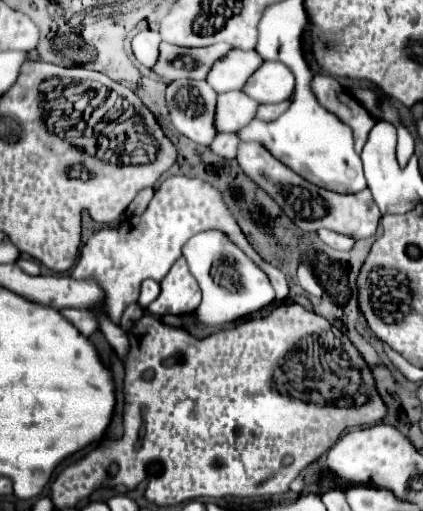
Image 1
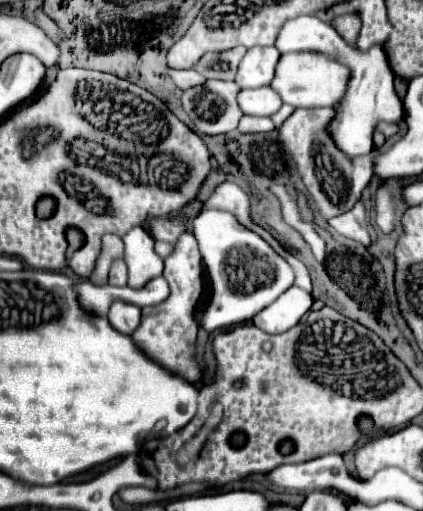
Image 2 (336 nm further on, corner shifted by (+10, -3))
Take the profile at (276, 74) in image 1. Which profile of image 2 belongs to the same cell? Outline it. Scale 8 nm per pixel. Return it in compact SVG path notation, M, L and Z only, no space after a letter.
M306 50L306 52L282 54L276 66L276 76L270 86L282 96L284 104L290 104L294 108L322 108L322 106L332 106L344 98L348 90L348 80L350 80L350 70L342 62L338 62L328 54Z

